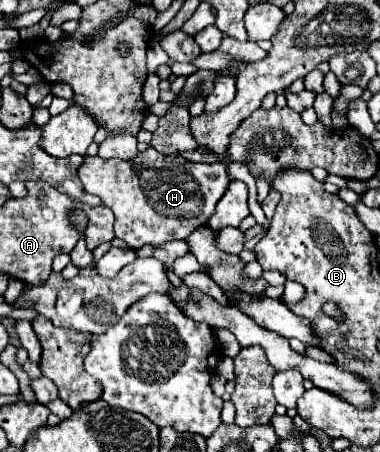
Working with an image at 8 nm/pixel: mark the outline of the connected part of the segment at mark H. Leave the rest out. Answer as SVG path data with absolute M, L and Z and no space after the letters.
M83 156L83 164L77 170L79 180L87 194L99 196L103 206L111 208L115 214L115 236L125 240L129 248L137 250L145 244L163 246L165 242L185 240L193 230L205 226L207 220L215 214L215 206L229 186L229 176L225 164L195 164L185 158L101 158L101 156Z

